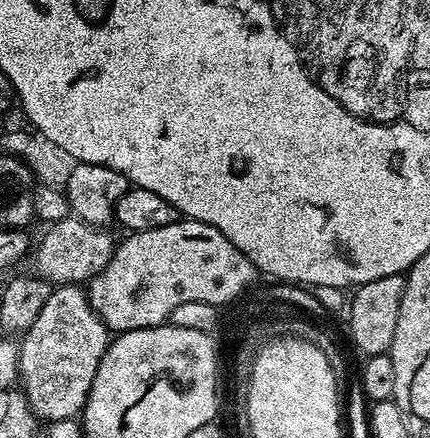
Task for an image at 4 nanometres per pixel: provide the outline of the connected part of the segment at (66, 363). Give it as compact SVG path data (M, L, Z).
M78 284L56 286L23 338L25 340L20 340L18 353L19 387L28 397L34 415L41 421L78 418L85 410L85 402L91 393L91 381L95 381L99 361L103 361L103 353L109 347L111 338L108 327L90 305L86 290Z

